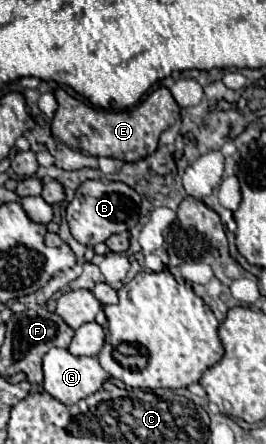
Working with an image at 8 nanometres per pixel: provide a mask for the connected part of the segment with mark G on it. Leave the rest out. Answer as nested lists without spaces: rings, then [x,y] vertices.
[[[52,347],[44,355],[42,367],[44,367],[44,389],[46,389],[46,393],[50,393],[54,399],[58,399],[64,405],[78,403],[80,399],[98,391],[110,379],[110,375],[100,367],[96,357],[76,357],[68,349],[60,349],[60,347]]]

